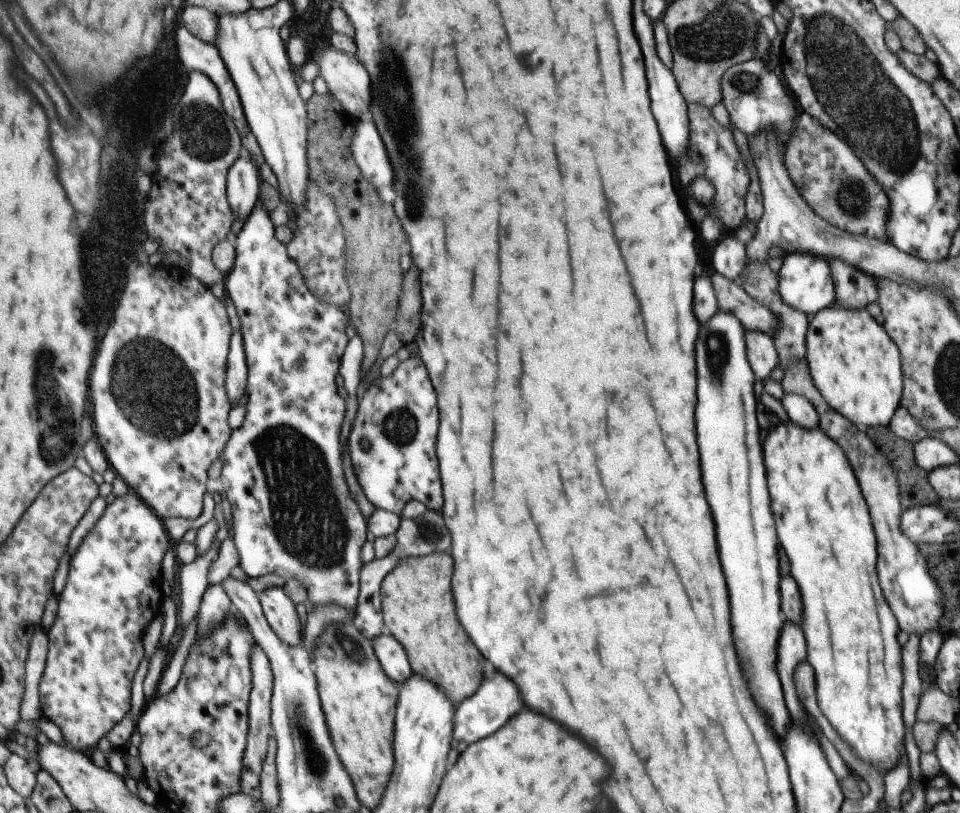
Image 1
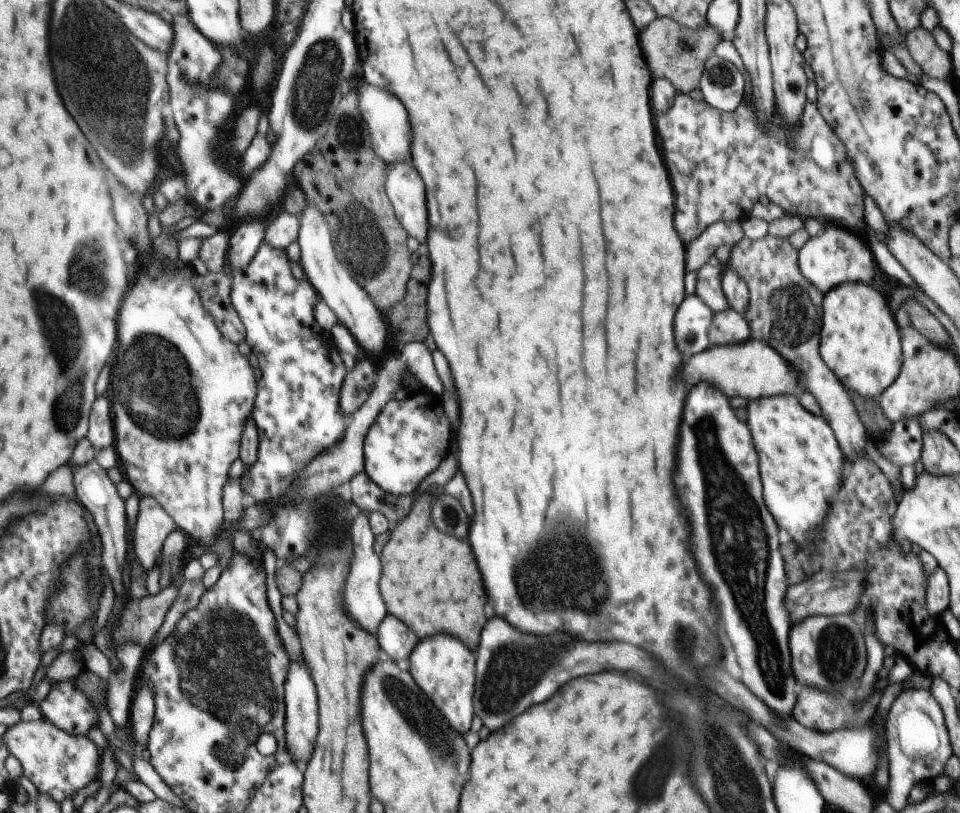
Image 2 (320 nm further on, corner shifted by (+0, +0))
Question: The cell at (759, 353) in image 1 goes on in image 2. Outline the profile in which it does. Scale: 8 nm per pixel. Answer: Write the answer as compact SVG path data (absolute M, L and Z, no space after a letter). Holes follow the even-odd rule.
M729 308L713 313L707 338L711 345L728 345L751 339L744 316Z

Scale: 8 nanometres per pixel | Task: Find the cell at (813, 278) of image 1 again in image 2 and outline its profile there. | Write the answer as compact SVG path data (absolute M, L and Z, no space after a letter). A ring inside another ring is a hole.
M823 223L823 231L809 237L798 250L798 267L801 274L825 294L830 288L844 282L872 284L875 259L864 237L835 224Z

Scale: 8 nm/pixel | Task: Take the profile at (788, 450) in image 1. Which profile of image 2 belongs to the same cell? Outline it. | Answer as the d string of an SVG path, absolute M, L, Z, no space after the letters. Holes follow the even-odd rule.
M793 395L748 400L745 412L745 424L757 452L765 506L777 526L799 546L805 546L817 524L821 524L833 492L839 488L843 456L836 436L821 415L809 414Z

